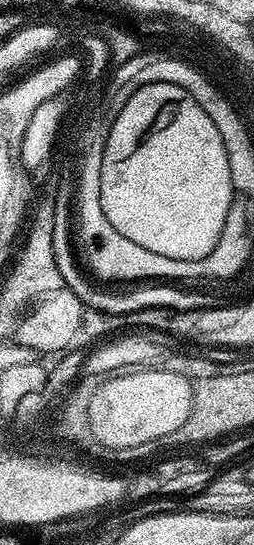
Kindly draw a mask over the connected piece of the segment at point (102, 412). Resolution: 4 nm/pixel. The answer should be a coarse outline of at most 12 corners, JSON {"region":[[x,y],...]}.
{"region":[[159,366],[106,378],[90,404],[98,442],[173,437],[194,385]]}

